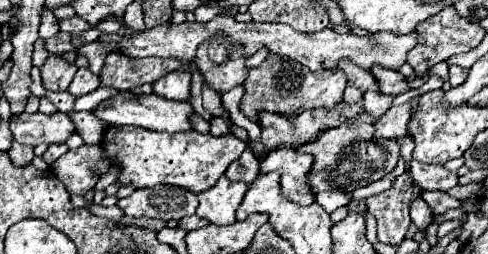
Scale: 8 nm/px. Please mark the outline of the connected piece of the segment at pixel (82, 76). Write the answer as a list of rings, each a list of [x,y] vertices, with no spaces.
[[[78,68],[76,78],[72,80],[72,86],[68,88],[68,92],[70,92],[74,98],[80,98],[80,96],[84,96],[84,94],[94,92],[98,86],[100,86],[100,78],[98,78],[96,74],[92,74],[88,68]]]

